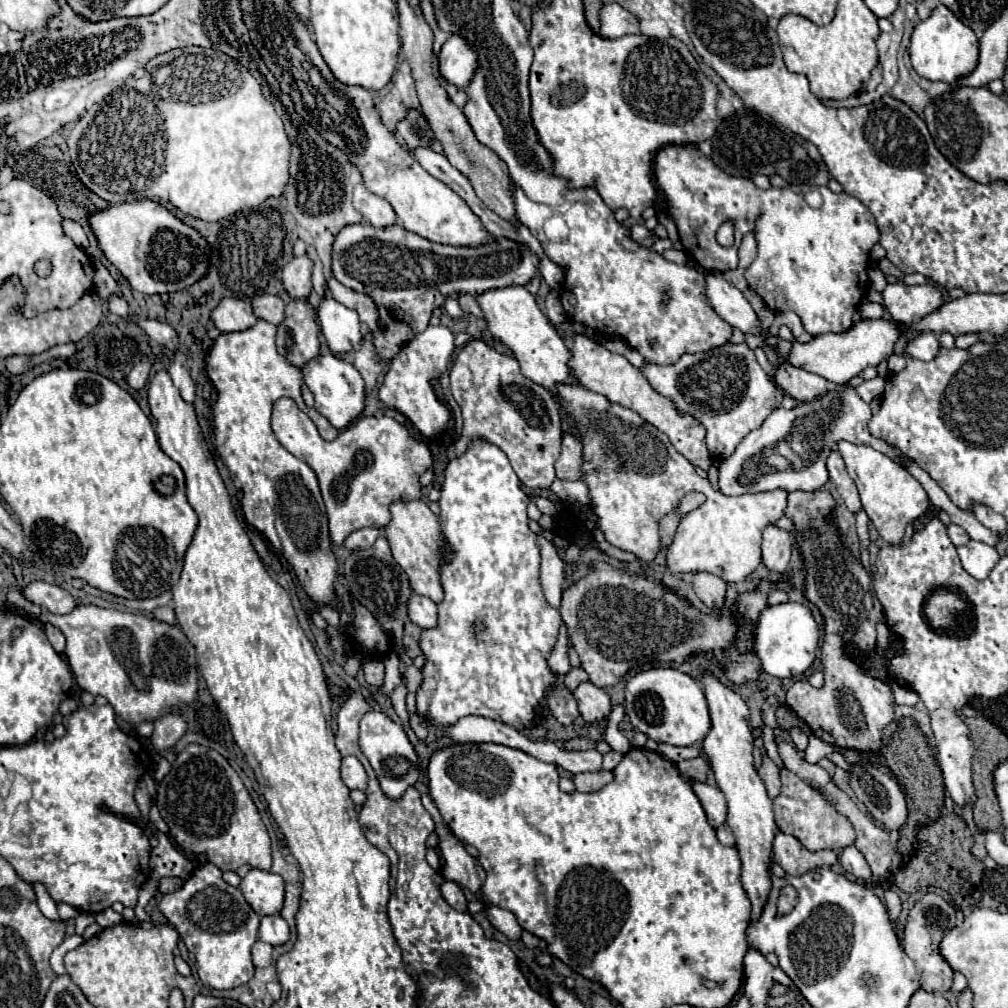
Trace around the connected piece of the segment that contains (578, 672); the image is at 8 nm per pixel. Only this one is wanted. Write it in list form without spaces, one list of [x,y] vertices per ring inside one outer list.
[[[571,668],[569,672],[567,672],[567,676],[565,676],[565,686],[573,692],[581,682],[587,682],[589,678],[587,678],[587,672],[583,670],[583,668]]]

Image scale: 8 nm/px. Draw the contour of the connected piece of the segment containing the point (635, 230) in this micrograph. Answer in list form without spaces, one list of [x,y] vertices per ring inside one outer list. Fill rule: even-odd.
[[[631,226],[629,228],[631,230],[631,240],[633,242],[637,242],[637,244],[641,244],[641,246],[651,246],[657,238],[651,234],[651,230],[647,230],[645,226]]]

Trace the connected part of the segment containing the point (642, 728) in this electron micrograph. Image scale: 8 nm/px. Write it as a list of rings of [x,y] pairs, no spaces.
[[[659,666],[631,676],[625,686],[625,712],[635,730],[655,742],[673,746],[693,746],[701,742],[711,728],[701,684],[675,668]]]

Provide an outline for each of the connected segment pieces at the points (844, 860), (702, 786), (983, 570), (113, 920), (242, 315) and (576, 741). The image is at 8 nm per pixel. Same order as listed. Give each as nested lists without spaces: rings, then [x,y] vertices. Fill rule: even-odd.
[[[849,846],[841,852],[839,856],[841,866],[847,870],[847,874],[851,874],[857,880],[871,880],[871,870],[869,864],[865,862],[865,858],[861,856],[861,852],[857,852],[855,846]]]
[[[693,782],[693,792],[697,794],[707,820],[713,828],[725,824],[725,816],[727,816],[727,802],[723,792],[717,786],[709,786],[705,782]]]
[[[969,540],[969,544],[957,548],[957,552],[961,558],[961,566],[975,580],[985,580],[999,560],[995,546],[989,546],[989,544],[977,542],[977,540]]]
[[[109,908],[109,910],[105,910],[105,912],[99,912],[99,914],[97,914],[97,924],[99,924],[101,928],[111,928],[111,926],[121,924],[121,922],[125,922],[125,920],[123,920],[123,916],[121,916],[121,914],[117,914],[113,908]]]
[[[223,298],[211,312],[211,320],[223,334],[247,330],[257,322],[251,306],[239,298]]]
[[[573,738],[573,740],[565,742],[563,746],[565,746],[565,750],[591,750],[591,748],[595,748],[595,742],[585,740],[585,738]]]

